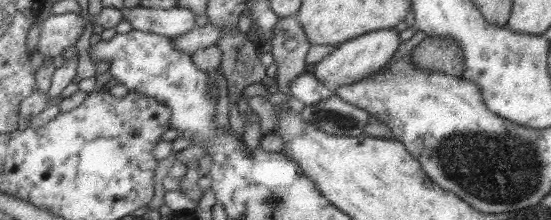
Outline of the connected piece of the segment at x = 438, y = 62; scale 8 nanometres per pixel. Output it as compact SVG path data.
M426 36L411 49L410 57L416 69L462 77L464 70L462 52L458 44L450 38Z

